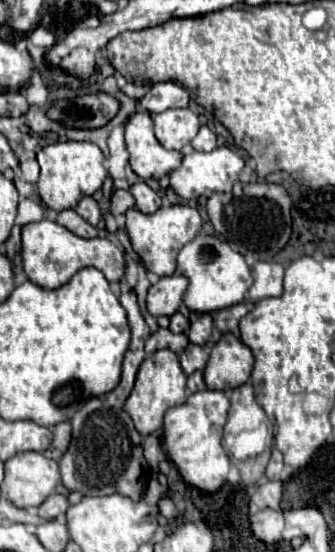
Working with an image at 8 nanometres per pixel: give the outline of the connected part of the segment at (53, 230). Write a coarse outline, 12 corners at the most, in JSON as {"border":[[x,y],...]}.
{"border":[[46,218],[22,226],[28,280],[46,290],[84,268],[108,282],[124,254]]}

